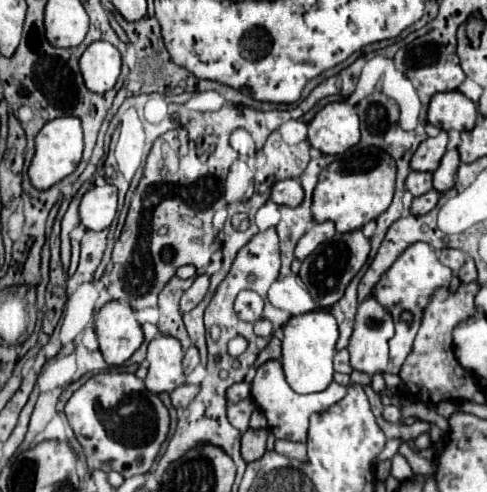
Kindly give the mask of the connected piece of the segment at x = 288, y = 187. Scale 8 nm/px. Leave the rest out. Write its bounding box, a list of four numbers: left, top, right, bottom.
[271,178,303,206]

